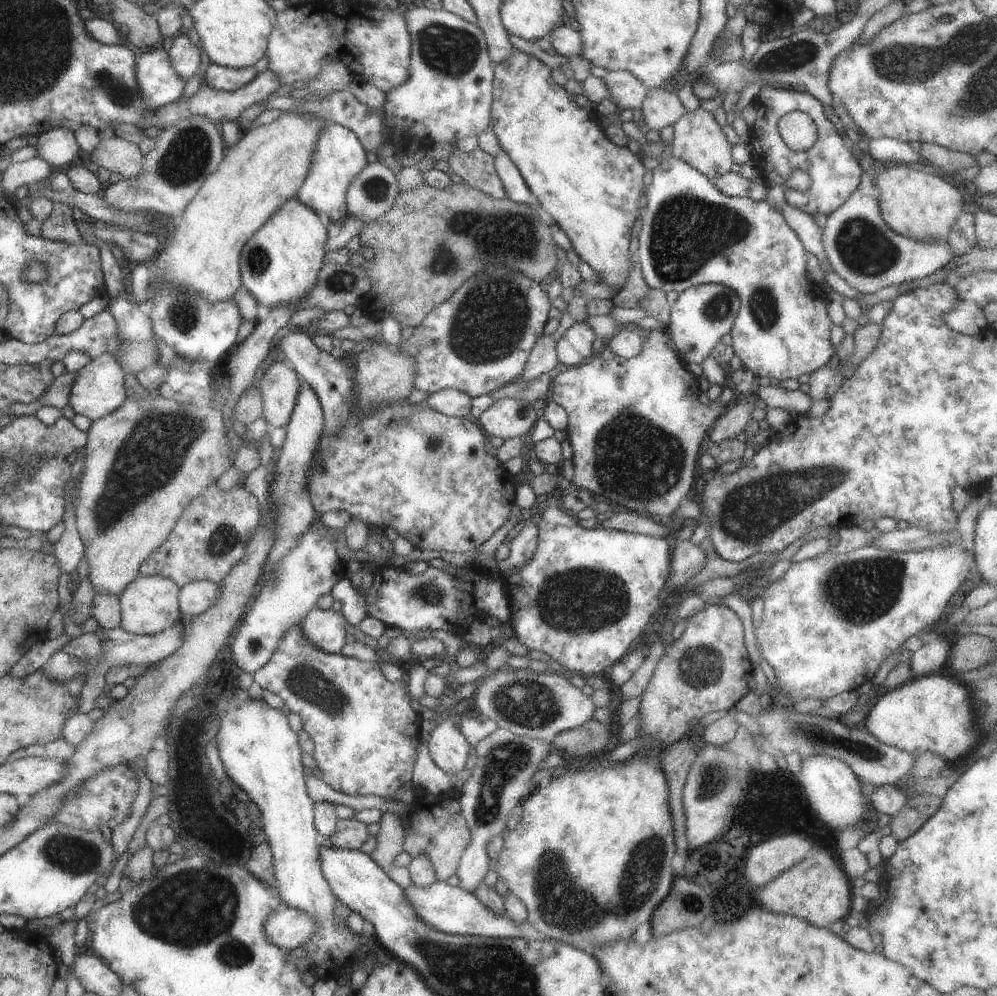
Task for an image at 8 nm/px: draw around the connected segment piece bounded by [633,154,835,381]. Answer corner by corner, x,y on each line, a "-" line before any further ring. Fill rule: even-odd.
668,154
663,156
655,168
647,171
646,186
643,196
645,196
645,207
642,208
639,215
639,234
637,234
637,249
635,250
634,259
639,263
642,278
648,288
659,290
666,295
673,297
683,292
686,288
697,286
702,283
715,283
725,285
731,290
735,290
739,297
739,310
735,320
728,332
731,336
731,345
734,356
737,357
742,364
742,368
754,374
754,376
769,378
772,380
785,380
786,378
798,378
801,374
807,374
821,368
834,357
835,350
831,348
829,342
830,320
826,311
826,293
815,283
810,283
805,278
805,260
807,260
808,252
802,247
800,240
795,233
785,224
784,218
775,208
772,208
766,201
754,201
746,196
725,196
719,192
711,181
691,168
685,162
673,158

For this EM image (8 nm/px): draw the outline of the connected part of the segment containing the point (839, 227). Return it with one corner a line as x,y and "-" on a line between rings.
864,169
857,188
826,216
821,230
821,248
832,272
861,294
872,294
887,286
927,276
960,256
951,252
947,242
922,243
892,231
879,214
877,190

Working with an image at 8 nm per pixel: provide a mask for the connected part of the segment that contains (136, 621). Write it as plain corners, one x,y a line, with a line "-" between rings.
140,576
133,578
123,592
118,596
118,608
120,610
119,628
127,633
149,636
157,634
163,628
169,628
173,624
182,621
177,604
179,588
167,578
161,576

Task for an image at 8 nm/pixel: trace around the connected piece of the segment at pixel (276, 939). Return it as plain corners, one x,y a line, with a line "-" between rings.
297,908
271,910
263,920
263,936
277,948
293,950
313,934
313,920

